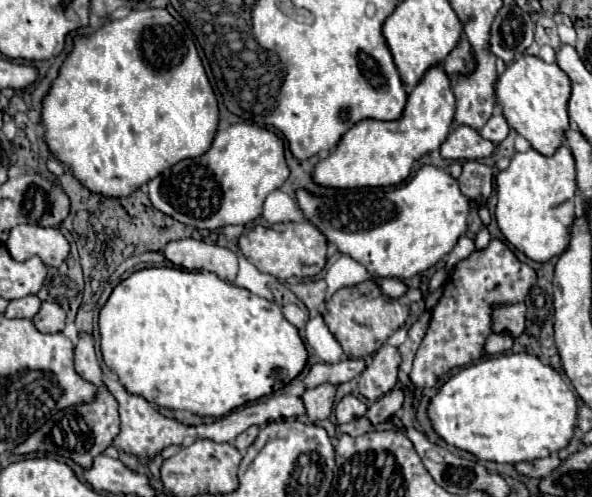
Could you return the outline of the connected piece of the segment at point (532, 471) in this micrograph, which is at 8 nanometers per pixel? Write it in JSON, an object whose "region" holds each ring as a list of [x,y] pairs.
{"region":[[[551,454],[547,458],[539,458],[539,460],[531,460],[531,462],[521,462],[515,468],[517,468],[519,474],[527,474],[531,478],[545,478],[555,468],[559,468],[559,464],[561,464],[561,458],[557,454]]]}

